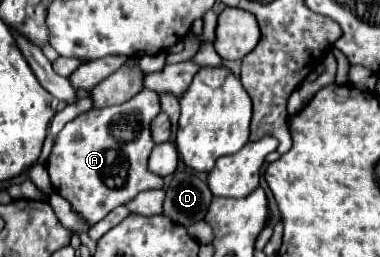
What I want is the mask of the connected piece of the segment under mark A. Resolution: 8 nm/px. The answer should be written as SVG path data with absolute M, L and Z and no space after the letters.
M143 89L121 105L81 113L59 133L47 159L49 179L53 189L67 199L89 225L95 225L111 209L127 203L137 193L163 187L163 179L147 167L149 153L155 145L149 125L159 111L157 93Z

